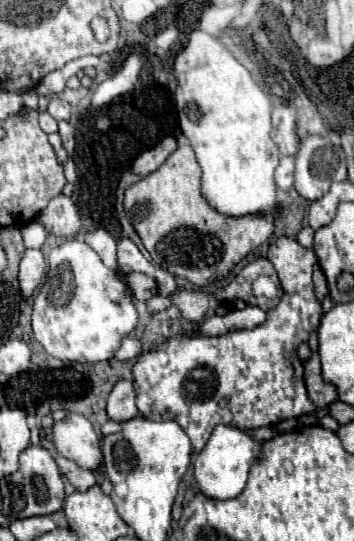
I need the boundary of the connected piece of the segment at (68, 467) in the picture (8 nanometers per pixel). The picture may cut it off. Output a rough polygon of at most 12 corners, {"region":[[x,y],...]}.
{"region":[[55,454],[59,470],[77,490],[89,490],[97,480],[91,470]]}

